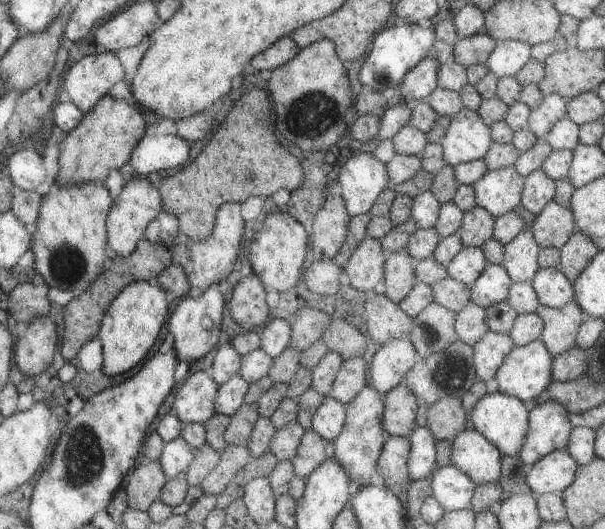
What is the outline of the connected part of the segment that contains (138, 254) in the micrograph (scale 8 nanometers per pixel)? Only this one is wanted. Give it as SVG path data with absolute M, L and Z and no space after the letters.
M142 238L132 253L125 256L115 256L105 264L102 273L92 281L90 287L77 293L60 310L58 323L62 325L60 339L60 355L64 361L69 361L78 353L80 347L97 335L99 325L108 304L129 283L144 280L157 283L172 299L177 300L189 293L186 275L180 265L172 264L171 251L161 243L150 243Z

